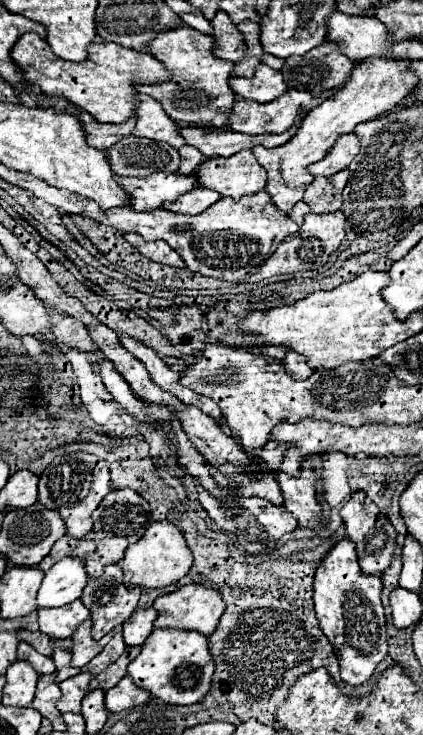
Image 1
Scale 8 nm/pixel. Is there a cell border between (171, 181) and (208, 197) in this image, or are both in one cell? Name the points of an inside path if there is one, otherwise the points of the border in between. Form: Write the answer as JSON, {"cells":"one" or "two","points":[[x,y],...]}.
{"cells":"two","points":[[164,208],[166,203],[174,202],[187,192],[192,192],[202,187]]}

